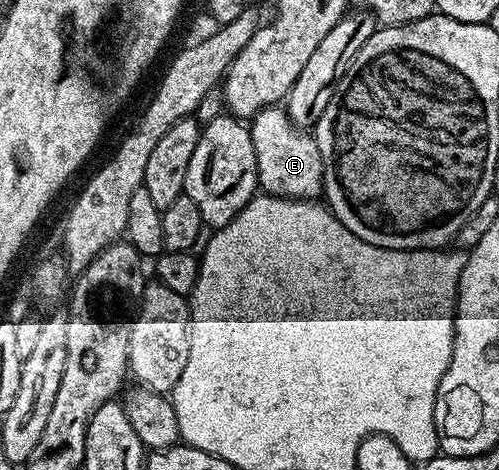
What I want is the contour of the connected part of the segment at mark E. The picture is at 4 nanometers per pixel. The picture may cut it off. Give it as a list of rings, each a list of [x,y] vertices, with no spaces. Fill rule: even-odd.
[[[268,106],[250,119],[249,129],[257,156],[259,190],[272,198],[301,198],[315,200],[323,192],[323,161],[321,148],[314,137],[291,122],[286,109]]]

